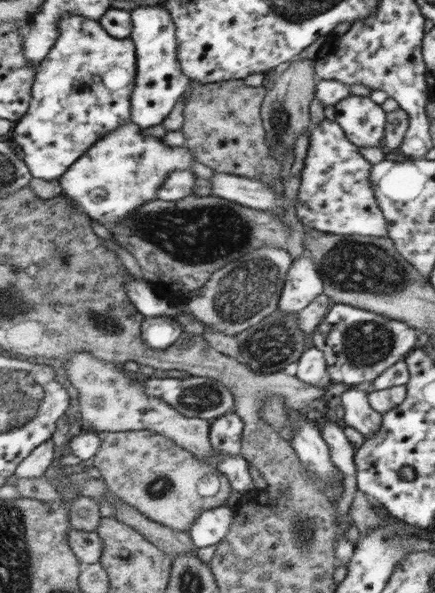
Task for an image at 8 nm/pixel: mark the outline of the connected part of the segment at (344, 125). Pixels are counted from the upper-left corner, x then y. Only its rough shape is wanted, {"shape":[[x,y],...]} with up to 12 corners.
{"shape":[[368,96],[334,103],[334,122],[357,147],[377,147],[383,111]]}

